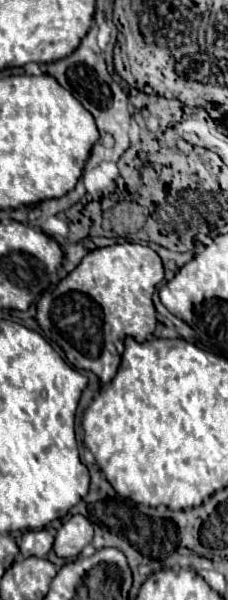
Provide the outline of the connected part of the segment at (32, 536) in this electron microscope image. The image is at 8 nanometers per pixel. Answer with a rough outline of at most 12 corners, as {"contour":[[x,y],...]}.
{"contour":[[46,529],[26,531],[22,557],[46,557],[54,535]]}

